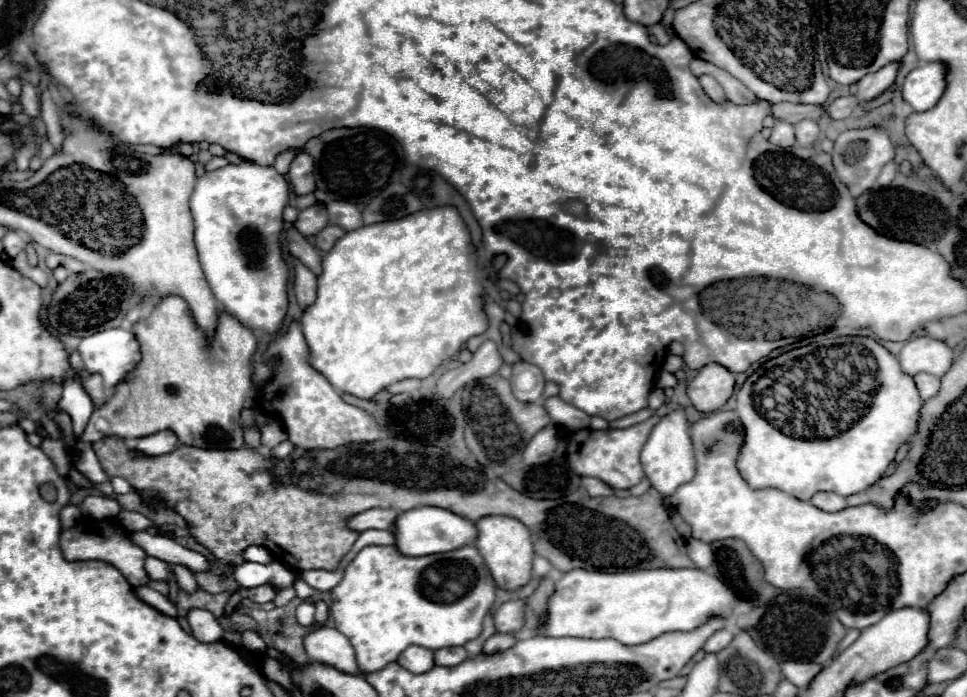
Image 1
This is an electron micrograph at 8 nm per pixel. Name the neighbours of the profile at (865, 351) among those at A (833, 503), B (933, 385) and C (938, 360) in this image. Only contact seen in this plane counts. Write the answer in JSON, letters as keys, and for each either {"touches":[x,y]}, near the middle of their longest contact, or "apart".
{"A":{"touches":[826,491]},"B":{"touches":[917,388]},"C":{"touches":[901,370]}}

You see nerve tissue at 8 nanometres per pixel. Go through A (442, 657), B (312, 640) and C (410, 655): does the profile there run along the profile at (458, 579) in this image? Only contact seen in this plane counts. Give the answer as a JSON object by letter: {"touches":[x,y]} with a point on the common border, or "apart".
{"A":{"touches":[448,647]},"B":{"touches":[349,643]},"C":{"touches":[412,645]}}

